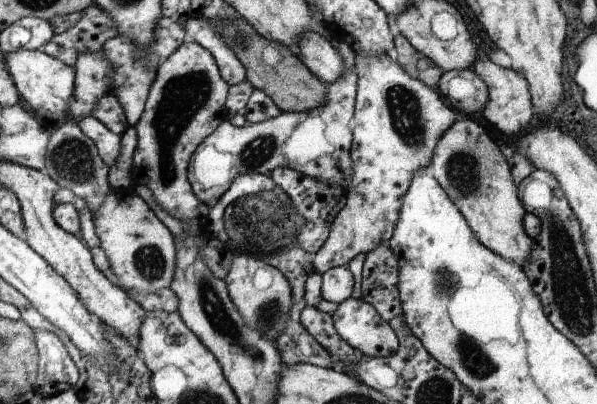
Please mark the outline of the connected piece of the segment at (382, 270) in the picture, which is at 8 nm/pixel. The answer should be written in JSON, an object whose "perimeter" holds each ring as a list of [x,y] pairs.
{"perimeter":[[[383,243],[370,250],[362,268],[362,299],[389,322],[402,316],[398,291],[398,262],[391,247]]]}

